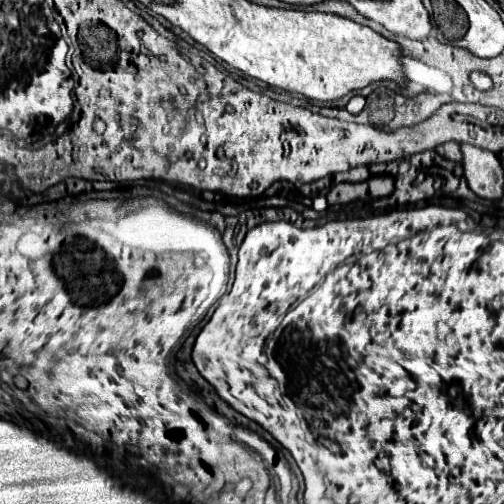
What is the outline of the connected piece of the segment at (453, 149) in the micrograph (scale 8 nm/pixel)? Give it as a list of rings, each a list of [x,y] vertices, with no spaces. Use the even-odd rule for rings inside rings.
[[[444,143],[444,145],[436,147],[436,151],[442,157],[450,159],[450,161],[462,161],[462,151],[460,151],[460,145],[458,143]]]

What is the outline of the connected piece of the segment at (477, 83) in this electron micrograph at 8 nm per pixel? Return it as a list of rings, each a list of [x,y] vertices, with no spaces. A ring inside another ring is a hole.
[[[474,71],[474,73],[470,75],[470,79],[472,79],[472,85],[474,85],[478,91],[488,91],[488,89],[492,89],[492,85],[494,85],[488,75],[478,73],[478,71]]]

